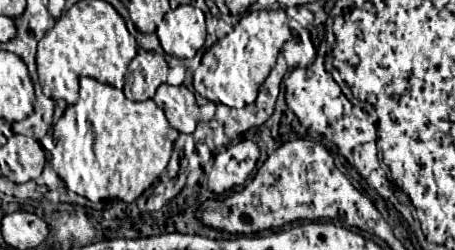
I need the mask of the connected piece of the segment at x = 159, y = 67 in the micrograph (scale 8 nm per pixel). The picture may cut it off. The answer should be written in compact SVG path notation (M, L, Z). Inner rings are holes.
M139 49L137 57L131 61L128 68L132 70L131 91L135 101L153 98L157 87L167 81L169 65L167 65L165 57L155 51Z

